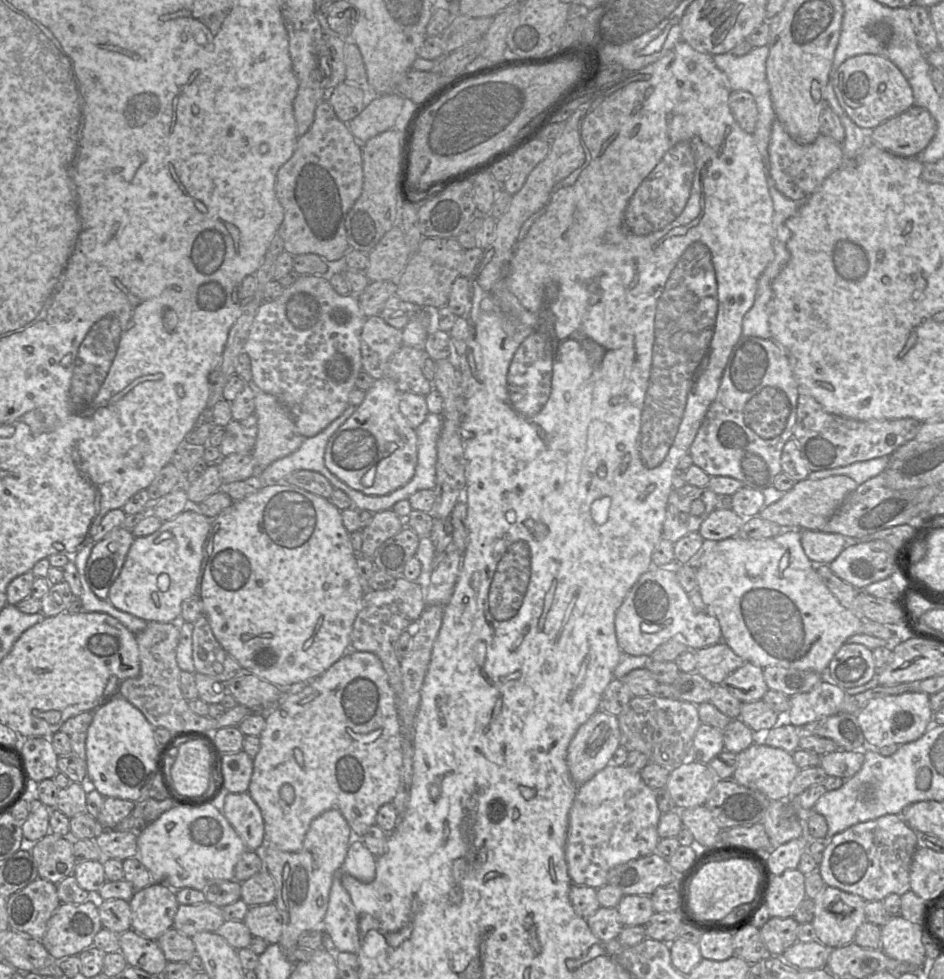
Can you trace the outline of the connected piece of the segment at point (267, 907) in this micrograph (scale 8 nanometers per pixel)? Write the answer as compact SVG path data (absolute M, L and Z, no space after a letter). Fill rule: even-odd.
M275 903L250 906L242 921L253 937L260 937L269 945L279 943L283 918Z

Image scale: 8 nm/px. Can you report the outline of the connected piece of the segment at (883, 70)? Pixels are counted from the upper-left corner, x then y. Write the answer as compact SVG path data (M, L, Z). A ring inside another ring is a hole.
M862 54L847 59L834 77L834 90L841 107L859 127L873 130L915 103L913 90L901 70L878 54Z

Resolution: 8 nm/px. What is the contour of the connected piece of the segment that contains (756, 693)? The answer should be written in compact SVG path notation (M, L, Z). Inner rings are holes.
M746 662L727 676L720 686L742 703L759 701L769 690L764 680L763 670L761 667Z

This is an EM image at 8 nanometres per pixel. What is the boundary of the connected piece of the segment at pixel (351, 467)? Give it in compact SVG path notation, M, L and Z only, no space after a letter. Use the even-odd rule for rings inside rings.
M389 377L374 381L363 402L330 437L324 454L327 469L350 488L369 496L390 494L406 485L417 465L417 436L399 410L400 391Z

